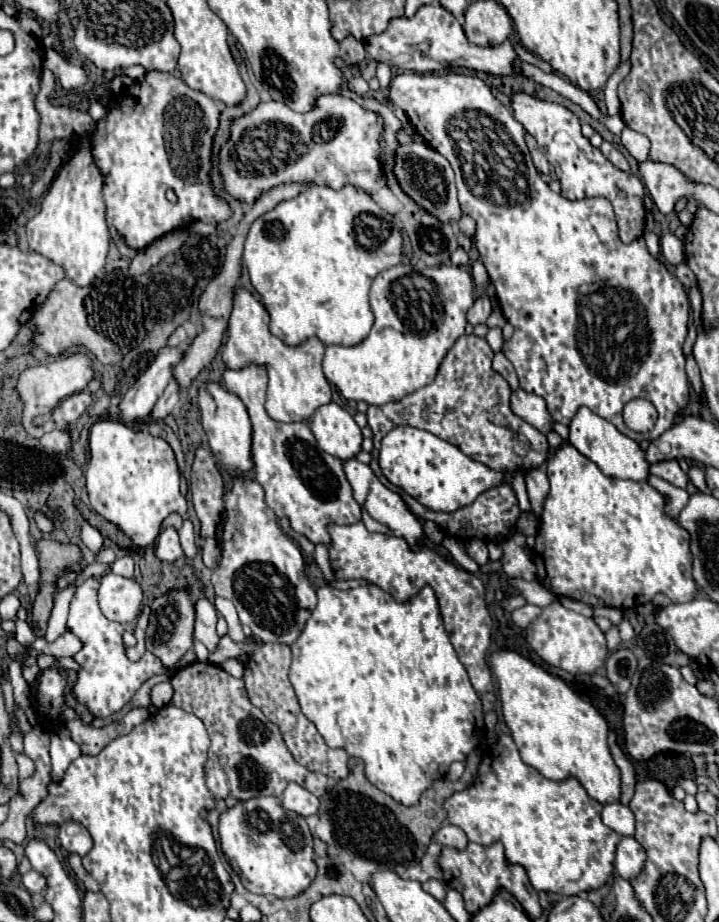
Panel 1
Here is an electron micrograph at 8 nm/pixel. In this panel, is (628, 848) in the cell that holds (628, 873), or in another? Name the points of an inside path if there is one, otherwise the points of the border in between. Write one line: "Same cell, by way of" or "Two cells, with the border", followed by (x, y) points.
Same cell, by way of (636, 859)

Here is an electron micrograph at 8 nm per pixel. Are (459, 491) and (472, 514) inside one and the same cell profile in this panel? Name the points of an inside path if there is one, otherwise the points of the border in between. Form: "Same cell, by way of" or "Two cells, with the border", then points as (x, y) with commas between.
Two cells, with the border (439, 512), (453, 513), (453, 511), (458, 511), (461, 507), (471, 505), (480, 494), (490, 489)

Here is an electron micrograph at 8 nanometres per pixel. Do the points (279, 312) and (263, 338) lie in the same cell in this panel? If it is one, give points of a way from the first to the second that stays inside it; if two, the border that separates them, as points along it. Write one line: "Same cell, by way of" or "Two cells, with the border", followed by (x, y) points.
Two cells, with the border (256, 295), (263, 302), (267, 313), (269, 313), (269, 329), (275, 337), (279, 337), (283, 343), (291, 347), (298, 347), (310, 339)

